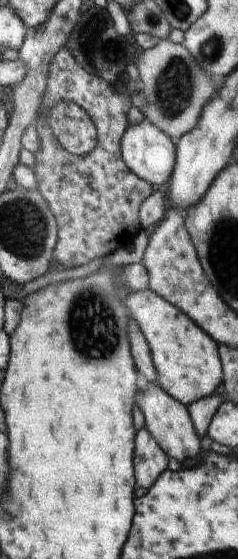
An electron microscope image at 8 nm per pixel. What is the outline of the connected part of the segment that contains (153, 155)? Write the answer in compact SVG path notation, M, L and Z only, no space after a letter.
M146 120L136 125L129 125L121 140L121 155L129 171L151 186L161 186L171 179L177 157L174 141Z

